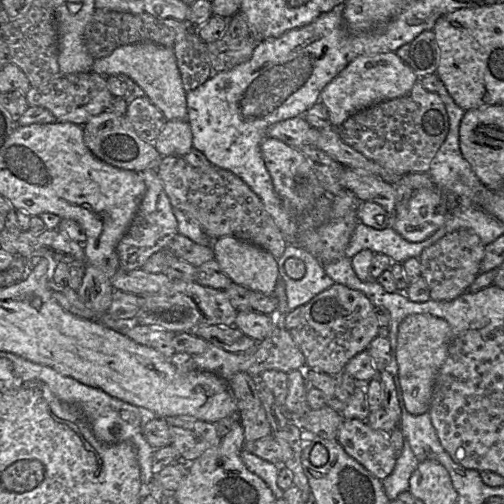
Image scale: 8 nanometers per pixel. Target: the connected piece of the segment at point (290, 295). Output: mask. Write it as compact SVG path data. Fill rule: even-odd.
M287 245L284 253L277 261L279 274L285 281L289 311L306 304L317 294L334 284L334 281L325 273L323 265L298 245ZM289 258L296 258L304 263L305 273L302 278L292 279L286 272L285 263Z

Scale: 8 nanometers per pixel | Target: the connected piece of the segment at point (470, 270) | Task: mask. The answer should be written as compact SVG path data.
M459 229L446 234L433 245L425 248L418 258L421 276L425 279L430 299L452 301L465 293L480 273L480 265L485 253L485 245L472 231Z

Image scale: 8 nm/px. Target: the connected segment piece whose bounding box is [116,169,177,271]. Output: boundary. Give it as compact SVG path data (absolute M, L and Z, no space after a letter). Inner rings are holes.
M146 169L138 173L145 181L146 191L140 200L138 210L127 232L116 247L119 268L124 271L141 269L153 254L167 248L177 234L177 221L173 213L173 207L156 170Z

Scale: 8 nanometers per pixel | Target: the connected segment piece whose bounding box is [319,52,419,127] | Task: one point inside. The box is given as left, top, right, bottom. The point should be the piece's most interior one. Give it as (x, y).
(369, 79)

